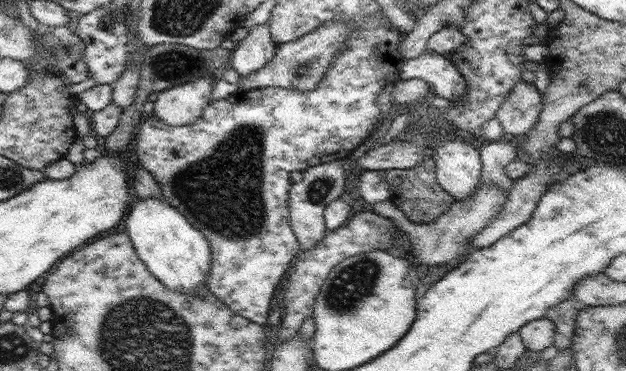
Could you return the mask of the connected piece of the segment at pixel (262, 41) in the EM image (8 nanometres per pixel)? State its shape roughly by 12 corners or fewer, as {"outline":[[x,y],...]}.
{"outline":[[268,22],[232,49],[230,65],[247,79],[276,53]]}

